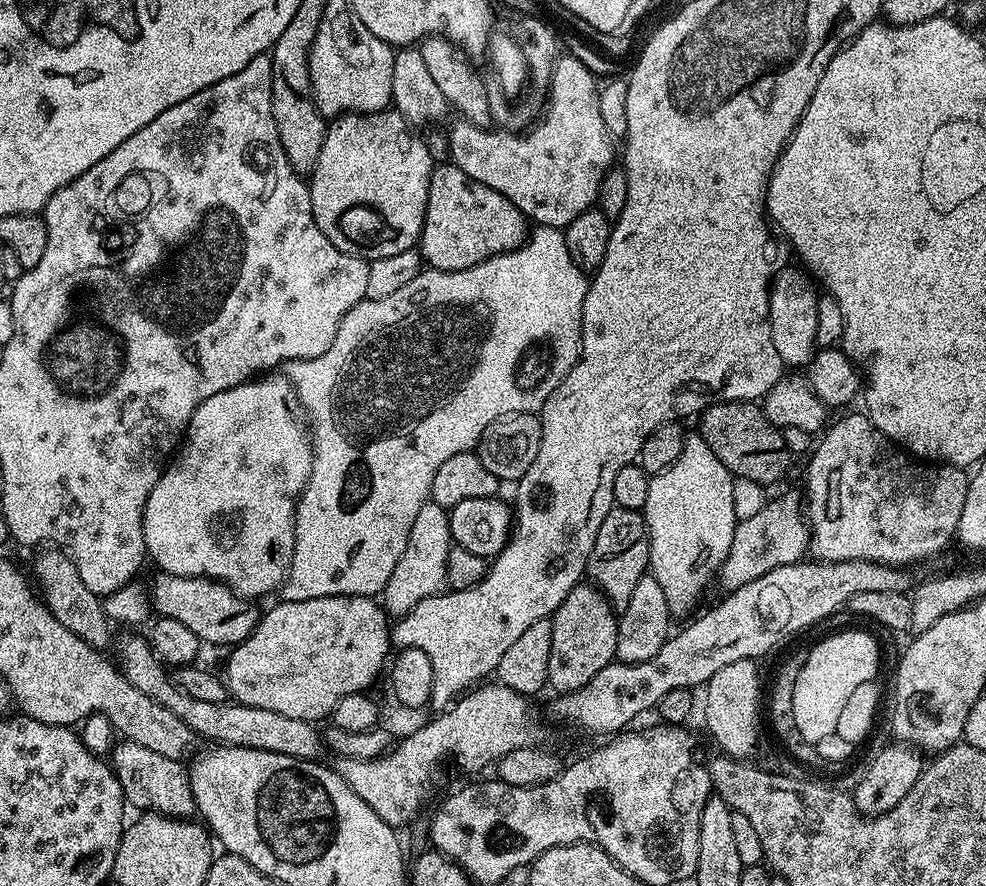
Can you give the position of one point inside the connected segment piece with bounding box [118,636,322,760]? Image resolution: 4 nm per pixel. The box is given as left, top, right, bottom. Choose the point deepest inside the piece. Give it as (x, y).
(225, 722)

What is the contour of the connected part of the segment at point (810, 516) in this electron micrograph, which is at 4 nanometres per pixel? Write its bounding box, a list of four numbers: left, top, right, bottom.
[806,412,969,566]

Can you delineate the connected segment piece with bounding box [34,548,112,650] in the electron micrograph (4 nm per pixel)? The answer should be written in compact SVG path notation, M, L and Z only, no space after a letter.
M46 548L39 552L42 553L34 562L34 574L42 588L40 592L48 609L62 626L77 634L92 648L107 649L112 624L103 610L103 601L87 589L78 575L77 567L67 554L57 548Z

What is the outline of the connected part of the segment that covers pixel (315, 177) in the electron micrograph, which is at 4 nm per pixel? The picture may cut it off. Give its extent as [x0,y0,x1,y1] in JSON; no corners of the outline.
[308,110,434,262]

